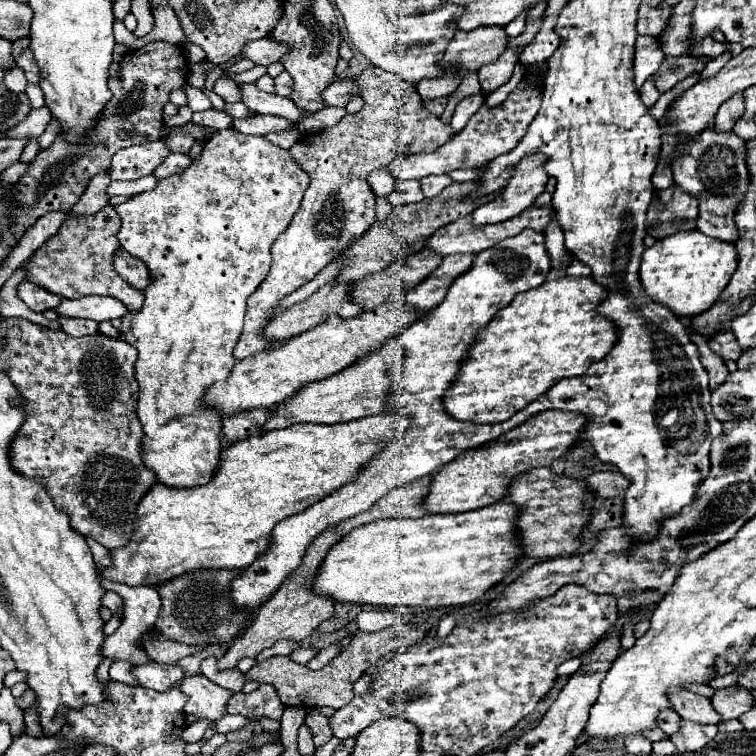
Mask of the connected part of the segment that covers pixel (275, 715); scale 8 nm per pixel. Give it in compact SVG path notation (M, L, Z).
M261 683L259 689L253 693L241 693L235 695L229 701L229 713L239 713L245 717L269 717L269 719L281 719L283 713L283 703L279 701L273 685Z

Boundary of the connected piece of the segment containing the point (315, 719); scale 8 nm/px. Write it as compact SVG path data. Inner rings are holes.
M311 709L311 711L307 713L305 723L312 733L313 743L316 748L319 747L320 739L326 742L333 737L328 718L319 715L315 709Z

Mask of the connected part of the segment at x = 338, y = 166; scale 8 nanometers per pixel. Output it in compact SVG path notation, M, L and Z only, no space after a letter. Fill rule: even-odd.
M369 67L355 75L355 83L359 85L359 95L363 99L361 111L353 115L347 113L339 123L319 133L305 135L303 141L289 149L295 161L307 169L311 183L303 195L301 209L271 247L273 261L267 279L247 299L249 309L245 327L233 351L237 359L269 351L273 345L261 337L261 331L279 301L311 281L345 247L349 247L351 241L359 239L361 233L375 223L375 193L367 183L367 175L401 155L435 151L453 135L449 125L443 125L439 117L423 107L415 87L393 77L393 73Z

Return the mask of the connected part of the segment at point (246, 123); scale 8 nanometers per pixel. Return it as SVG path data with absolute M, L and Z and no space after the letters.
M251 115L243 119L235 119L235 129L247 135L265 135L269 131L283 131L291 125L293 123L277 115Z

